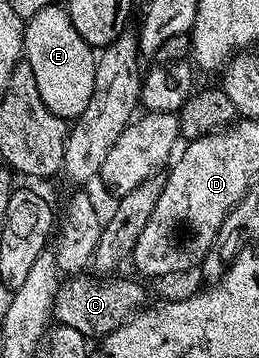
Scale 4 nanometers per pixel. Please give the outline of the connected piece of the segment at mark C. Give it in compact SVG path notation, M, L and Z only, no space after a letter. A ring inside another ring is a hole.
M71 275L60 284L55 297L54 320L60 325L74 327L88 339L102 339L134 317L147 302L147 293L137 281L120 275L106 279L90 275Z

